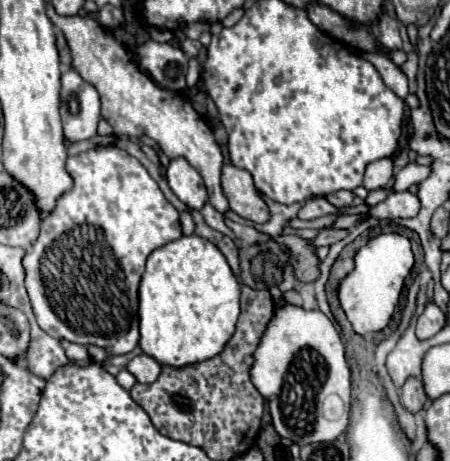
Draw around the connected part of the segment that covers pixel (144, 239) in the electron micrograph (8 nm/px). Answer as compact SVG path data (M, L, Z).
M102 146L102 148L92 148L92 150L86 150L82 154L76 154L76 156L70 156L68 158L68 172L72 174L74 178L74 188L72 192L64 194L60 198L60 202L56 204L56 210L42 222L42 228L40 228L40 236L36 238L32 250L24 256L24 270L26 270L26 288L28 288L28 294L30 294L30 300L32 300L32 308L34 308L34 314L36 314L36 320L40 324L40 328L54 336L54 338L60 338L60 340L68 340L68 342L76 342L76 344L96 344L100 348L106 348L110 352L110 356L116 356L116 354L126 354L130 352L132 348L136 348L138 344L138 284L140 284L140 278L142 278L142 272L144 272L144 264L146 264L146 258L150 256L150 252L154 252L156 248L172 242L172 240L178 240L182 236L182 228L180 228L180 220L178 220L178 210L164 198L162 190L158 188L158 184L150 178L150 174L146 172L146 168L134 158L130 156L128 152L120 150L118 146Z

